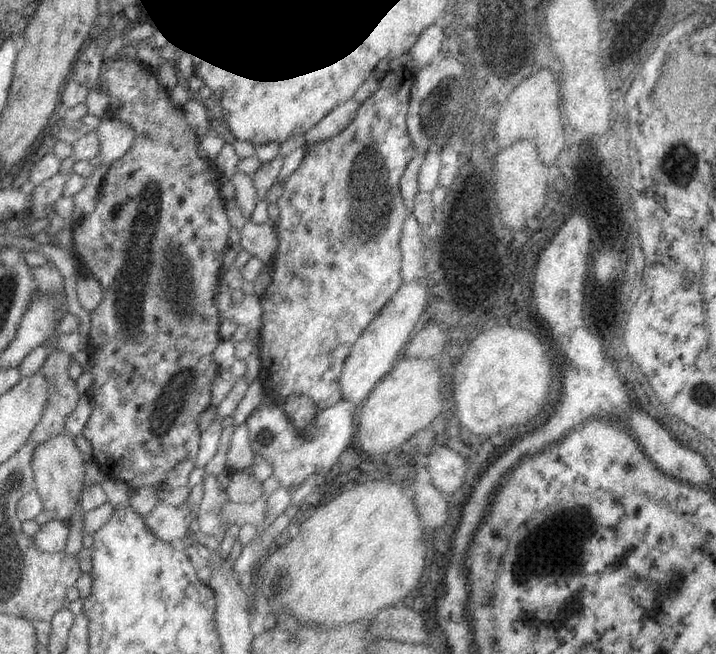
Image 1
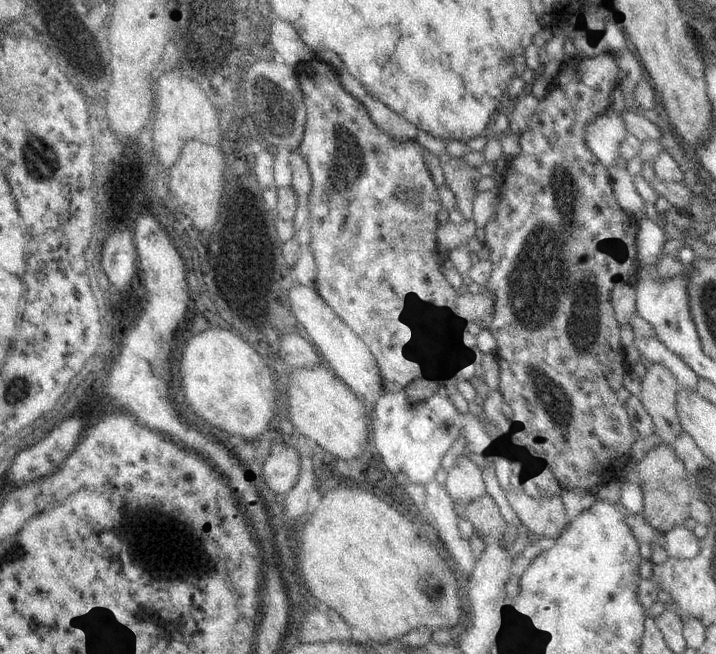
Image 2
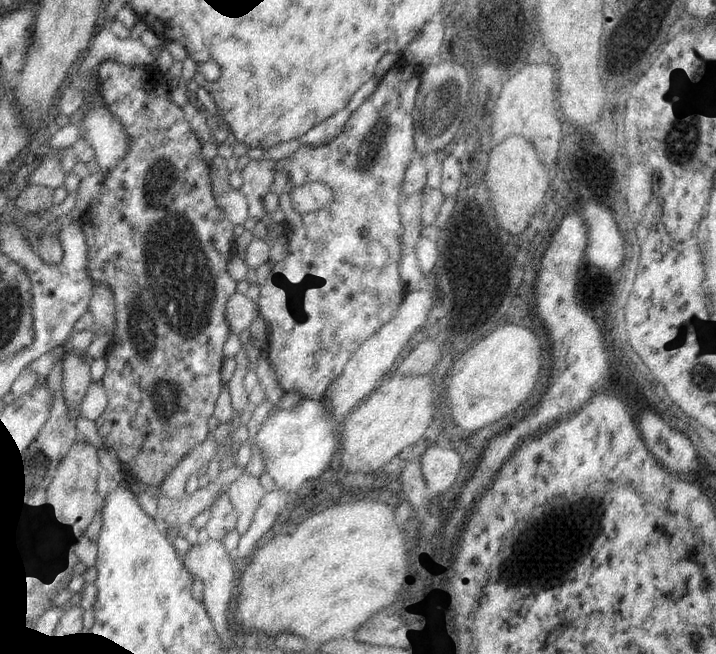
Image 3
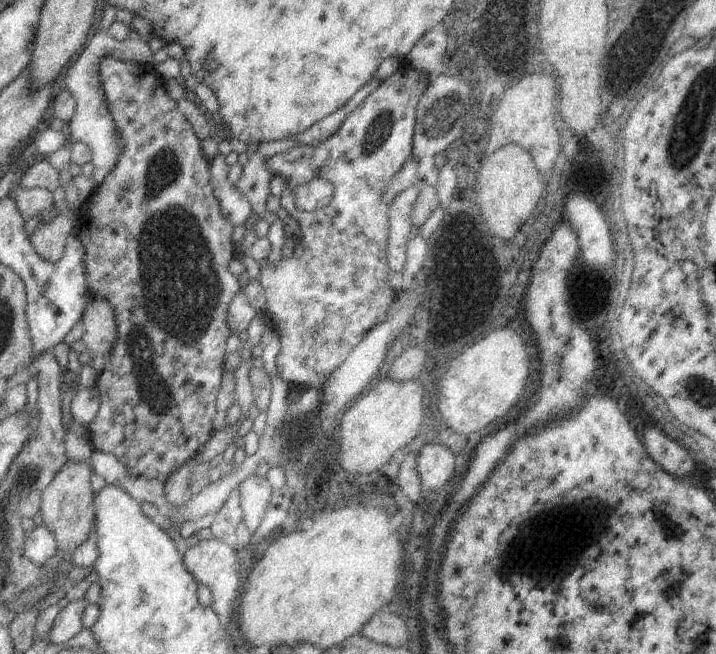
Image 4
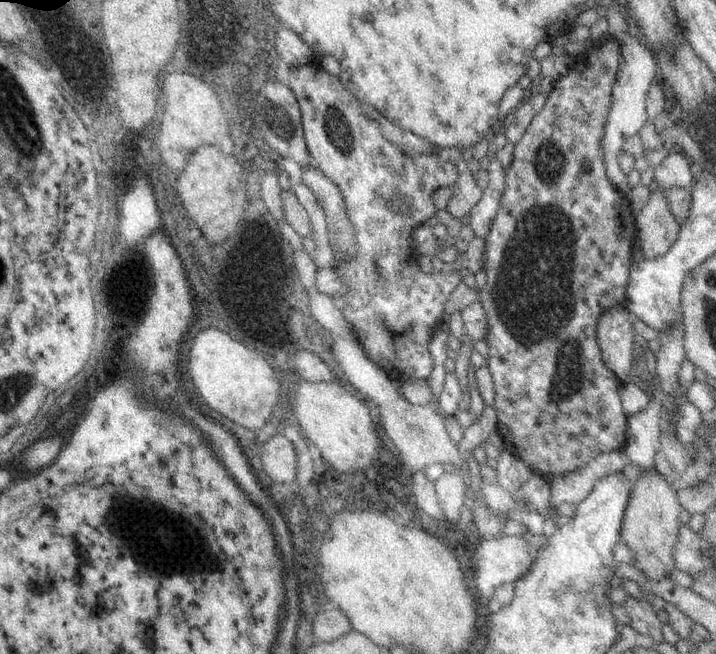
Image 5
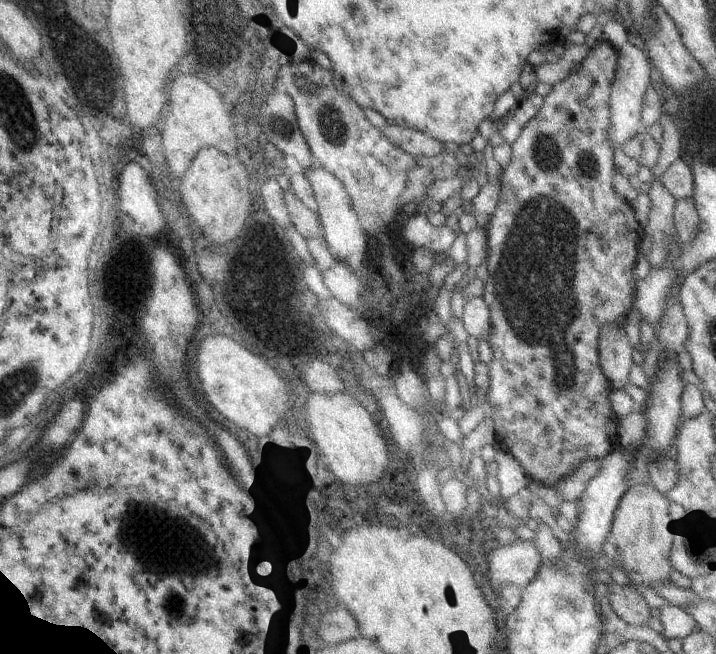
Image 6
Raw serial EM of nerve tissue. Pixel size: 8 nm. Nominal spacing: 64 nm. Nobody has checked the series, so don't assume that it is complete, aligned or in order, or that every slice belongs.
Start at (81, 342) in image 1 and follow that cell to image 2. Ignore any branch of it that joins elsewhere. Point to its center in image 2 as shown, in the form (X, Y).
(652, 350)

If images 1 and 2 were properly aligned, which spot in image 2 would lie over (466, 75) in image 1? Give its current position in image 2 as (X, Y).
(246, 72)

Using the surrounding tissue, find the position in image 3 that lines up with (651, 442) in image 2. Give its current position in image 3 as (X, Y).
(85, 429)

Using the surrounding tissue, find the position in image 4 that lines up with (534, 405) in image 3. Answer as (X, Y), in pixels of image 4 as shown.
(530, 412)

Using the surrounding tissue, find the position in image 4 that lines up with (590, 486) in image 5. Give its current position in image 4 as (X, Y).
(129, 488)

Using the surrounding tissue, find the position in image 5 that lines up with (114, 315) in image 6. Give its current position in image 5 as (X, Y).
(115, 316)

